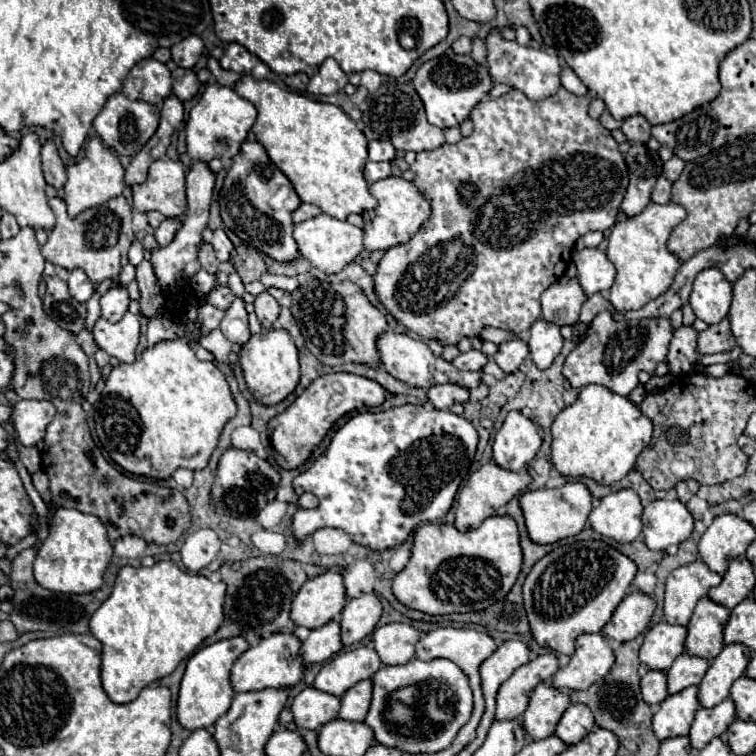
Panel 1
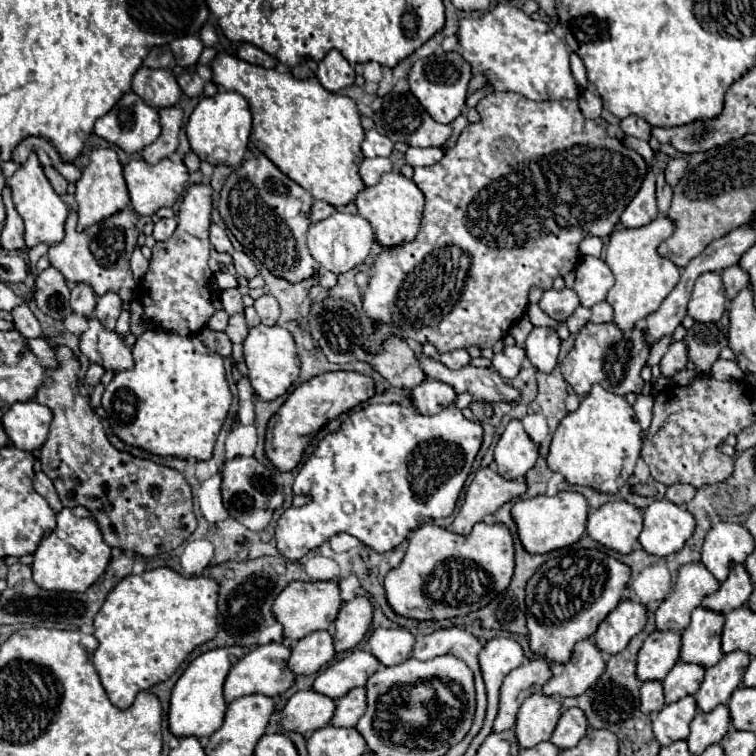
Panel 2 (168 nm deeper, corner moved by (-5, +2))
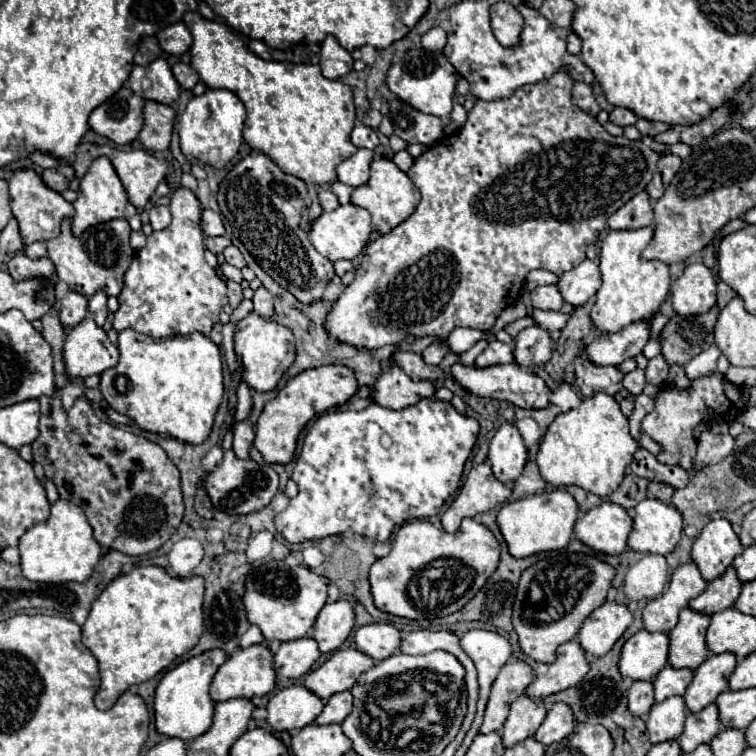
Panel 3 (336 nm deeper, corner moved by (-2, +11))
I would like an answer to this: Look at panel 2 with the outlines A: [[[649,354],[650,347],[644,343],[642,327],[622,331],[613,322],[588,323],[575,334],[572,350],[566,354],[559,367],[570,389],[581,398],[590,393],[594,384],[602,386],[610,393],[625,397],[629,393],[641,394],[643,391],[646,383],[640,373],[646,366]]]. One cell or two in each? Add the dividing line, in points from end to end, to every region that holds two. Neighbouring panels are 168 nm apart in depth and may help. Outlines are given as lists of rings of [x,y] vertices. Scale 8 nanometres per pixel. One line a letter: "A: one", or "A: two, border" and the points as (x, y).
A: one

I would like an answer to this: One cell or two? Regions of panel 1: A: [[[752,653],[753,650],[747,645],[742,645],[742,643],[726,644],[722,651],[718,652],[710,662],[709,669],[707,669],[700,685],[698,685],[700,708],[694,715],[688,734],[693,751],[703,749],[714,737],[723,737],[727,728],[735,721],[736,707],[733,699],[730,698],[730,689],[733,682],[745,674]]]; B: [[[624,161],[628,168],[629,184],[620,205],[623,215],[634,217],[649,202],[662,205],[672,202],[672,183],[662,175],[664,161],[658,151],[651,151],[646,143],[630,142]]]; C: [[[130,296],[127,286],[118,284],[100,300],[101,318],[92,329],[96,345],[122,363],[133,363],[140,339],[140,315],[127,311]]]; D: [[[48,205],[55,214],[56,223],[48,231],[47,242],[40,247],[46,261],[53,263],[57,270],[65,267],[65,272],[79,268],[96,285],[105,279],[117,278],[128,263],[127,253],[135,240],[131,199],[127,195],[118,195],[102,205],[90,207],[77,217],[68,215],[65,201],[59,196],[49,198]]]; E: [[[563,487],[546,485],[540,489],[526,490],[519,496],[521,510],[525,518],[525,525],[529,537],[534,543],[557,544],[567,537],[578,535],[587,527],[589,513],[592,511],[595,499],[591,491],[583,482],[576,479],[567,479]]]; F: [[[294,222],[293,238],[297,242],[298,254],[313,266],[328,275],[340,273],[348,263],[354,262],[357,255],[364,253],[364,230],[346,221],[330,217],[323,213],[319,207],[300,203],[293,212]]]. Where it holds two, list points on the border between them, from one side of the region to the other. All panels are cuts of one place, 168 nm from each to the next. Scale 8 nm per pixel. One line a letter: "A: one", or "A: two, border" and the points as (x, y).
A: two, border (729, 698), (727, 697), (713, 706), (700, 706)
B: two, border (661, 174), (656, 178), (650, 192), (651, 201)
C: two, border (127, 311), (117, 322), (110, 322), (106, 318), (101, 318)
D: one
E: one
F: two, border (322, 212), (308, 218), (294, 224)

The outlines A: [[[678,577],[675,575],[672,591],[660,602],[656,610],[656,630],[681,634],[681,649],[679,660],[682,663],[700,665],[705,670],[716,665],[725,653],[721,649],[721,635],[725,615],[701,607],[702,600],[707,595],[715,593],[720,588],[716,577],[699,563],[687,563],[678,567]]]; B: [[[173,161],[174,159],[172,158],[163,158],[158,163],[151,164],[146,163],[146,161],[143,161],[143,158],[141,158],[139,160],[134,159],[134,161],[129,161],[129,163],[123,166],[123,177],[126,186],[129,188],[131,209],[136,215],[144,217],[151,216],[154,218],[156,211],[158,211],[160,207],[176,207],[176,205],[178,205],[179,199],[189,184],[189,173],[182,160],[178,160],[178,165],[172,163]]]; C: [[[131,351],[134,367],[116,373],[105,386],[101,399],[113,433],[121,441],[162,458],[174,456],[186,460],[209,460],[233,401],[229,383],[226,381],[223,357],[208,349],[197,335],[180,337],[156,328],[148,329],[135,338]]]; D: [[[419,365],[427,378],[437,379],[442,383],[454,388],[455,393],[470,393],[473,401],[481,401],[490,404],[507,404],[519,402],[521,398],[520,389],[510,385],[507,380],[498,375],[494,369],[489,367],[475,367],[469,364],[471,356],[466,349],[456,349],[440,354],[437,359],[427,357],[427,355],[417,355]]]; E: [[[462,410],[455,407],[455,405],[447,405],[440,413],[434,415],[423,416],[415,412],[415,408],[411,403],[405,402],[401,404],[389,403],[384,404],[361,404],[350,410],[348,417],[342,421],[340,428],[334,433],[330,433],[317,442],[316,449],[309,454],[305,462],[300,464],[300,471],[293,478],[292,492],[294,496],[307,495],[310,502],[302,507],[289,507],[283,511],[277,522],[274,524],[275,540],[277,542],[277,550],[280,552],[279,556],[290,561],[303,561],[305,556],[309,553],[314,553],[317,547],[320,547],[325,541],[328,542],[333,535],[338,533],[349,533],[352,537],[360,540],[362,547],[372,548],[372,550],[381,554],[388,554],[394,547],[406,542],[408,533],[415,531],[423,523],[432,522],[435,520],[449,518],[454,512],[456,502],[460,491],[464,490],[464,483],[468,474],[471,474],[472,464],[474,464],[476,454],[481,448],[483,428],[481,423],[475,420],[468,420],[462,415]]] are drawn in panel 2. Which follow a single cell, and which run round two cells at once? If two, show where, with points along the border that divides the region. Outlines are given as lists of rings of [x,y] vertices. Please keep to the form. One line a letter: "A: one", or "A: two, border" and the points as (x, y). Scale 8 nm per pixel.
A: two, border (700, 606), (691, 612), (689, 622), (681, 633)
B: one
C: one
D: two, border (435, 359), (448, 368), (453, 369), (469, 364)
E: one

